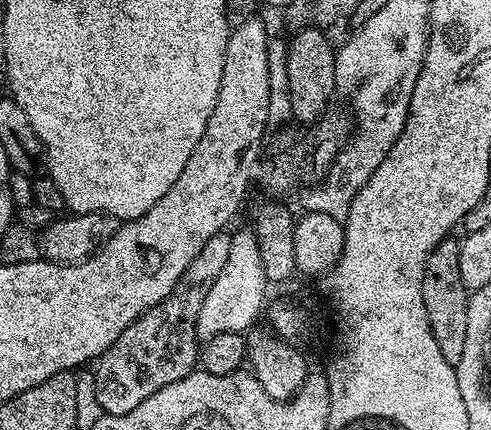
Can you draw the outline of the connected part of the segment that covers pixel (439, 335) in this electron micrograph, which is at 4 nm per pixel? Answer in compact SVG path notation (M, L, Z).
M445 240L438 244L438 248L434 248L434 252L430 252L426 268L422 272L422 304L426 308L430 332L434 334L434 341L438 344L438 352L442 352L442 356L446 356L446 360L453 364L460 361L462 348L465 347L467 304L470 295L458 272L459 251L459 241Z

